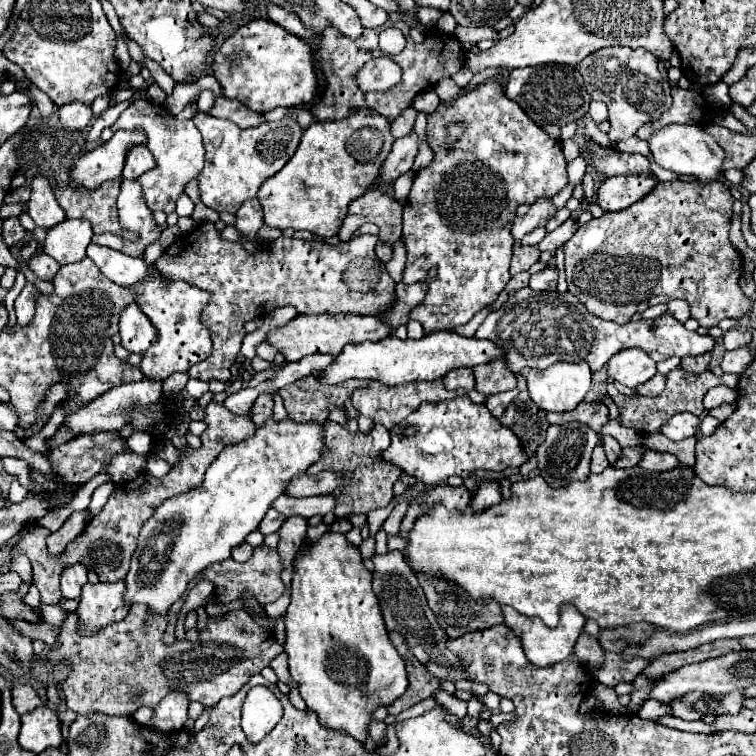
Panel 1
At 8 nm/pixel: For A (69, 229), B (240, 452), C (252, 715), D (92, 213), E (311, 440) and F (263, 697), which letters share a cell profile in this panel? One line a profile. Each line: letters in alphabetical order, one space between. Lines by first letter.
A
B E
C F
D

